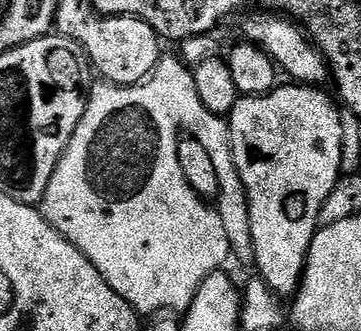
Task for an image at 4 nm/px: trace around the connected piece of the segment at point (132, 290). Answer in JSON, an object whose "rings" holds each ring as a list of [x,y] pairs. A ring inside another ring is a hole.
{"rings":[[[179,56],[161,57],[155,70],[135,86],[97,82],[86,95],[81,122],[45,188],[41,213],[101,272],[105,284],[140,315],[155,314],[158,310],[186,312],[205,276],[217,268],[214,258],[224,235],[216,211],[189,188],[181,164],[177,164],[179,129],[194,122],[212,121],[213,116],[199,102],[192,67]]]}

